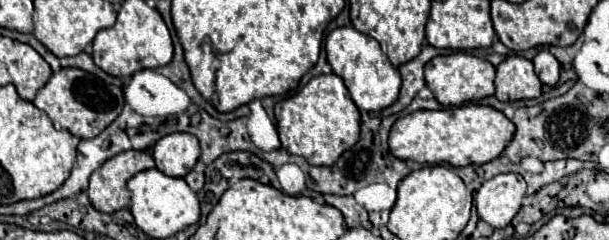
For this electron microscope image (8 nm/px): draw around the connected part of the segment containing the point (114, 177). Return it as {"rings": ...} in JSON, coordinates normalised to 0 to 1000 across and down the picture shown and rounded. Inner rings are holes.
{"rings":[[[207,625],[207,633],[197,633],[184,658],[177,658],[161,708],[151,717],[148,733],[148,775],[144,775],[144,817],[148,817],[148,842],[158,875],[164,883],[190,883],[190,875],[200,875],[200,867],[210,867],[213,858],[213,800],[207,792],[207,758],[233,717],[233,708],[243,708],[243,700],[253,700],[253,667],[243,633],[236,625]]]}

